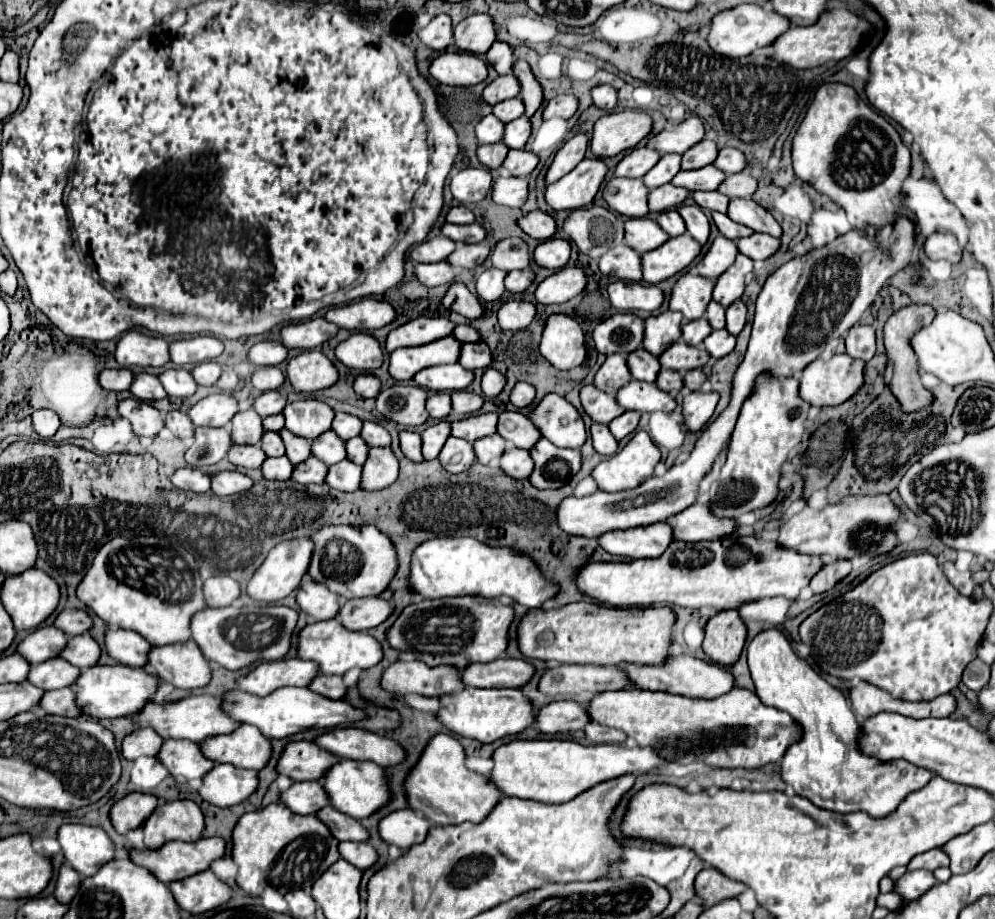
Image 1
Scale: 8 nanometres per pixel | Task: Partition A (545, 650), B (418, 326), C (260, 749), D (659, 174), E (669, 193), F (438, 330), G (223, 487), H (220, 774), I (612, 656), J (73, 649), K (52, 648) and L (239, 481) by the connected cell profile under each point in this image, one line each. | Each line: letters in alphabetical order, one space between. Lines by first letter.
A I
B F
C
D
E
G L
H
J
K

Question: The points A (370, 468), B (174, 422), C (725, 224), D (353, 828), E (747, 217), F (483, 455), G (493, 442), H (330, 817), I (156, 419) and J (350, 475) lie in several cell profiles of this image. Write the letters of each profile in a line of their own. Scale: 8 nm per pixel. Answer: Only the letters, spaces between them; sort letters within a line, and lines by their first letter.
A
B
C
D H
E
F G
I
J

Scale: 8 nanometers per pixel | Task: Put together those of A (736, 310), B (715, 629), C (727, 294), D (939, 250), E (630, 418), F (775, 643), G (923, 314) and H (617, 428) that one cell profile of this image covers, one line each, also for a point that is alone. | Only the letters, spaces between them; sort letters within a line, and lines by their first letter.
A
B
C
D
E H
F
G

